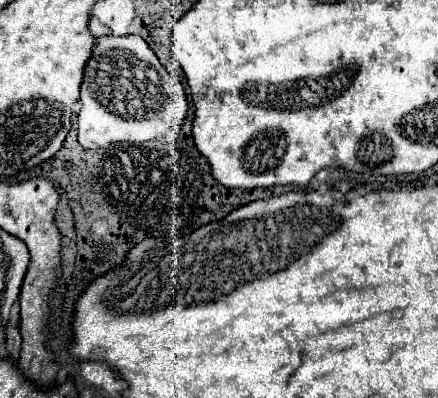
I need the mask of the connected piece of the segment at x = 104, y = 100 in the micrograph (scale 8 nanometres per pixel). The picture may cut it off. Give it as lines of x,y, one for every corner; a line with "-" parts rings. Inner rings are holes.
104,36
96,40
92,50
92,58
86,64
84,82
80,90
82,110
78,114
78,142
88,150
108,148
120,142
148,142
162,136
178,138
182,132
182,124
188,116
188,100
182,82
172,76
164,64
156,58
150,46
140,36

